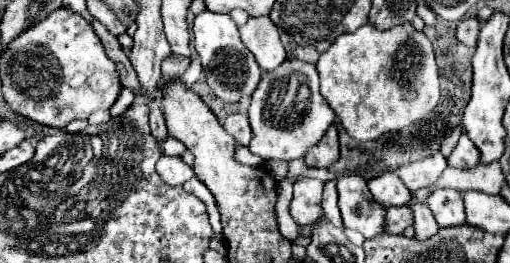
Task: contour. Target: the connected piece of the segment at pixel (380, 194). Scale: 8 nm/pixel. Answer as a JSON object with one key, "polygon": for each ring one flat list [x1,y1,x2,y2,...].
{"polygon":[[383,174,379,178,371,178,367,186,369,186,369,192,373,194,373,200,379,202,383,208,405,206,411,198,411,192,395,174]]}

